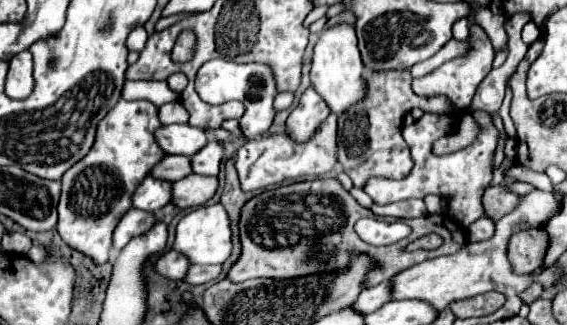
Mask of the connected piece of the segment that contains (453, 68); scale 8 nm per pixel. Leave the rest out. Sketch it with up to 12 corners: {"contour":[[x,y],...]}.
{"contour":[[471,23],[469,51],[413,79],[417,95],[447,95],[467,111],[495,49]]}

